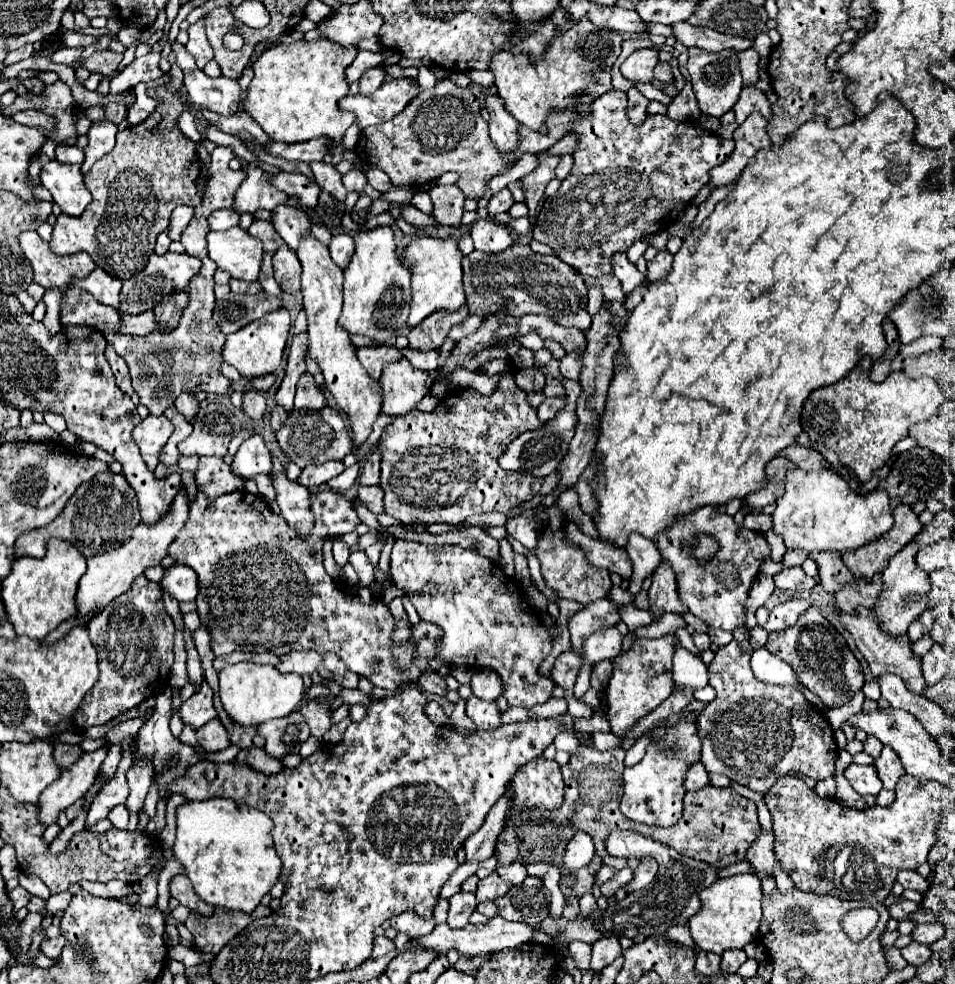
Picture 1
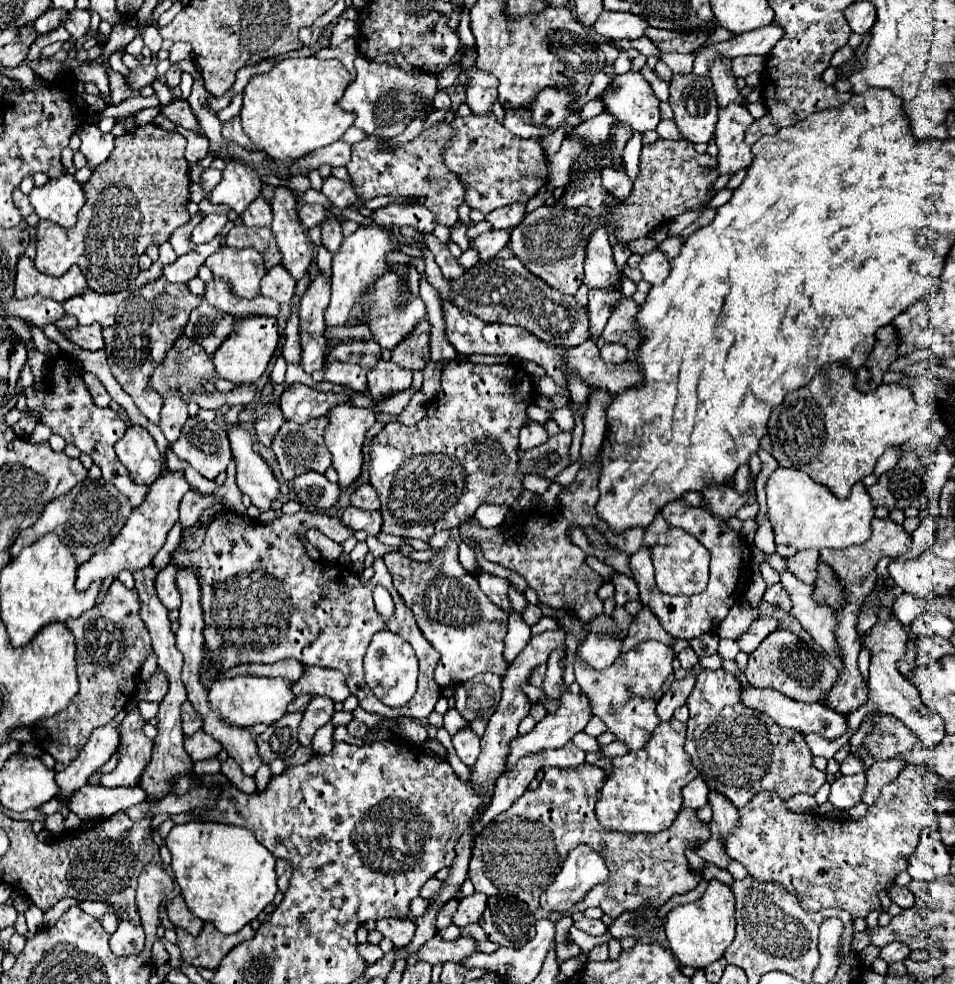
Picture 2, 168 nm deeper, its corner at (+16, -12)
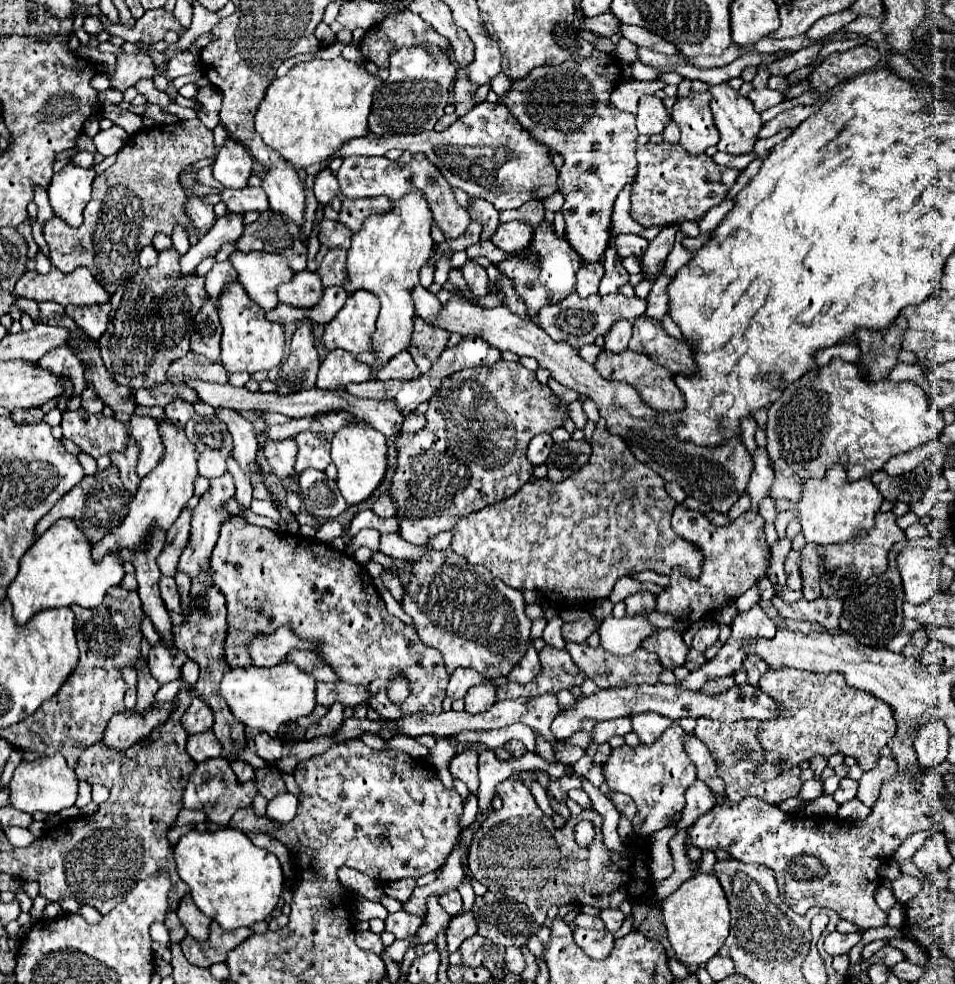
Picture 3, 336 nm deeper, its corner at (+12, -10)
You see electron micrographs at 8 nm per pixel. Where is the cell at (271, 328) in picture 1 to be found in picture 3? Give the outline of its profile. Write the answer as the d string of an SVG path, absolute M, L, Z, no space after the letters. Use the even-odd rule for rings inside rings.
M232 281L228 287L224 287L216 307L222 323L222 365L228 373L270 371L272 367L280 365L286 343L284 327L266 319L264 309L248 297L244 287L240 287L240 281Z

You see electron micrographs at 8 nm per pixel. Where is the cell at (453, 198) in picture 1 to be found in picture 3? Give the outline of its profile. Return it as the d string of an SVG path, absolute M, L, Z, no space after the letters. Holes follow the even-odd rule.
M372 197L372 199L344 199L342 209L338 213L338 223L344 223L354 233L360 230L362 221L374 213L392 211L392 201L388 197Z

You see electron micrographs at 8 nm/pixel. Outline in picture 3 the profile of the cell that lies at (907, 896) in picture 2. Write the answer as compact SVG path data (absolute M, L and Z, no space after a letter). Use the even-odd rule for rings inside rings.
M900 875L896 881L892 881L892 889L894 889L894 897L906 905L910 899L914 899L920 889L922 889L922 883L920 879L916 877L910 877L910 875Z

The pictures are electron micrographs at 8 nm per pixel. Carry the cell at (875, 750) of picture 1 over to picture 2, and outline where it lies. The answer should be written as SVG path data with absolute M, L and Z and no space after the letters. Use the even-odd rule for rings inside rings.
M848 755L848 757L844 759L844 763L840 765L840 771L842 771L842 775L862 773L862 771L864 771L864 763L862 763L862 759L858 759L858 757L854 757L854 755Z

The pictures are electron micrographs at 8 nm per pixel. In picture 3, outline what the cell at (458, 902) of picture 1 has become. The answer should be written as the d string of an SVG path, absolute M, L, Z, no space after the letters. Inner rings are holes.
M448 891L440 897L440 905L448 915L456 915L462 909L462 897L458 891Z

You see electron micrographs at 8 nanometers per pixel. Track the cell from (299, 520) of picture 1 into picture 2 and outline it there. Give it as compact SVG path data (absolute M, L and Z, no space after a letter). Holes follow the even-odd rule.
M228 427L228 437L238 465L236 483L240 491L248 495L252 499L252 505L256 505L260 511L270 511L272 503L278 499L280 493L280 485L272 475L272 469L252 449L252 437L246 427Z

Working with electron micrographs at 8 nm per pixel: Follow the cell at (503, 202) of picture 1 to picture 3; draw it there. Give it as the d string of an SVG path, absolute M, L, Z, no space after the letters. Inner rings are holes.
M528 201L524 203L524 207L514 211L500 211L500 223L522 221L536 227L536 223L542 223L542 219L544 219L544 207L540 201Z

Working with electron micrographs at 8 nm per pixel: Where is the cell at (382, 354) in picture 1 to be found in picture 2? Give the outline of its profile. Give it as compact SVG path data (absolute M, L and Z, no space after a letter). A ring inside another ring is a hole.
M334 361L334 363L330 363L326 367L324 379L330 381L330 383L346 385L346 387L350 387L354 391L364 391L366 389L366 373L368 373L368 367Z

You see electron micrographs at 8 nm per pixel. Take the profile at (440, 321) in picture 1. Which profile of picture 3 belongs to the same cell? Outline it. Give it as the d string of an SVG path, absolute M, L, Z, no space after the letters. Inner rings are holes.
M414 319L412 345L416 345L420 349L420 353L424 353L432 363L438 361L438 357L444 351L448 339L450 339L448 331L436 329L436 327L424 323L424 319Z

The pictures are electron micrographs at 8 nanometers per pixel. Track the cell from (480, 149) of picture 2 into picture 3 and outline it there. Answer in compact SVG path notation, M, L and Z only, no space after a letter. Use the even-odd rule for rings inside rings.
M480 103L468 115L460 117L452 127L442 133L422 131L416 135L376 135L352 139L344 143L336 157L350 155L384 155L390 149L422 153L440 169L444 179L470 197L480 197L492 203L498 211L520 209L526 201L546 199L558 191L558 171L548 159L548 147L538 143L502 103Z

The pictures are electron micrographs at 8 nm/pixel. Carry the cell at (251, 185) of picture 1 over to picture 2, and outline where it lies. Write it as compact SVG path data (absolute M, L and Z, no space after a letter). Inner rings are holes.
M232 161L226 163L226 169L222 171L222 181L214 187L210 201L214 205L226 203L240 215L260 195L260 189L262 183L258 171L244 163Z

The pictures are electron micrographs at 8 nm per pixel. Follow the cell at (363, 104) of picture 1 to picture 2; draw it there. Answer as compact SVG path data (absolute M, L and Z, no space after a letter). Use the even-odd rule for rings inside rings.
M362 55L356 57L356 79L348 85L344 97L338 101L340 109L354 115L354 127L362 129L368 135L376 137L396 137L400 135L408 123L420 117L426 109L434 111L432 97L438 91L436 77L430 73L420 73L416 77L404 73L398 67L388 67L386 63L374 63L364 59Z

